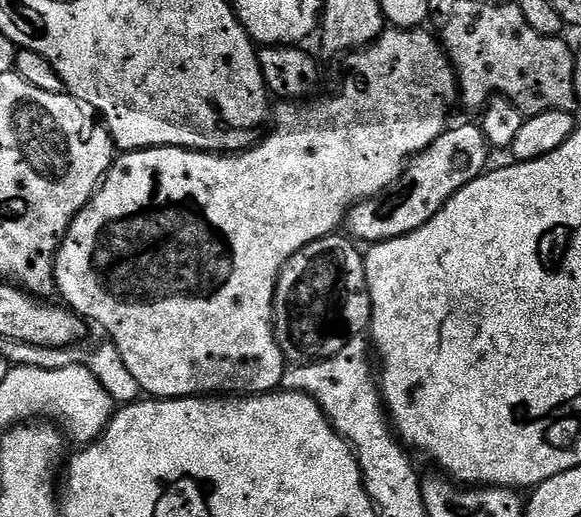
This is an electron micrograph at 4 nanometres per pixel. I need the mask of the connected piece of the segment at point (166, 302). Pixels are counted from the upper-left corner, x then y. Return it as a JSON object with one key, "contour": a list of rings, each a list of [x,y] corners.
{"contour":[[[422,27],[416,29],[387,28],[386,32],[378,36],[378,40],[374,44],[367,45],[366,48],[349,54],[350,78],[335,93],[330,93],[327,97],[320,98],[319,101],[306,99],[301,103],[282,103],[290,105],[282,105],[279,109],[277,106],[276,117],[278,113],[278,122],[275,123],[274,130],[267,137],[265,134],[261,140],[251,145],[248,149],[243,149],[237,153],[215,153],[213,151],[203,151],[200,149],[182,149],[178,145],[158,145],[155,149],[131,149],[123,152],[121,155],[115,156],[114,164],[106,172],[106,180],[94,192],[93,199],[78,212],[76,219],[70,225],[70,230],[66,233],[66,238],[62,241],[62,246],[58,248],[58,255],[54,259],[54,283],[60,297],[62,293],[63,298],[61,297],[61,300],[69,308],[73,309],[78,316],[85,317],[87,322],[94,324],[95,321],[107,333],[106,337],[119,349],[119,353],[123,357],[124,366],[128,367],[128,371],[132,373],[133,379],[136,379],[136,383],[139,384],[143,394],[149,395],[154,399],[201,397],[203,395],[261,395],[275,392],[281,386],[282,377],[286,374],[288,368],[288,362],[286,356],[280,351],[280,347],[276,343],[276,335],[274,334],[274,291],[278,288],[278,277],[281,275],[283,267],[304,246],[310,245],[313,241],[318,241],[321,237],[337,234],[340,226],[346,220],[346,214],[349,213],[353,205],[359,205],[360,202],[367,201],[370,197],[382,196],[394,184],[394,180],[405,171],[406,166],[410,164],[410,158],[417,157],[420,151],[424,151],[429,147],[448,127],[449,121],[446,120],[450,117],[450,108],[453,107],[454,101],[456,105],[460,97],[458,74],[450,58],[446,56],[446,51],[441,40],[435,34],[433,37],[432,34],[425,33],[426,31]]]}

